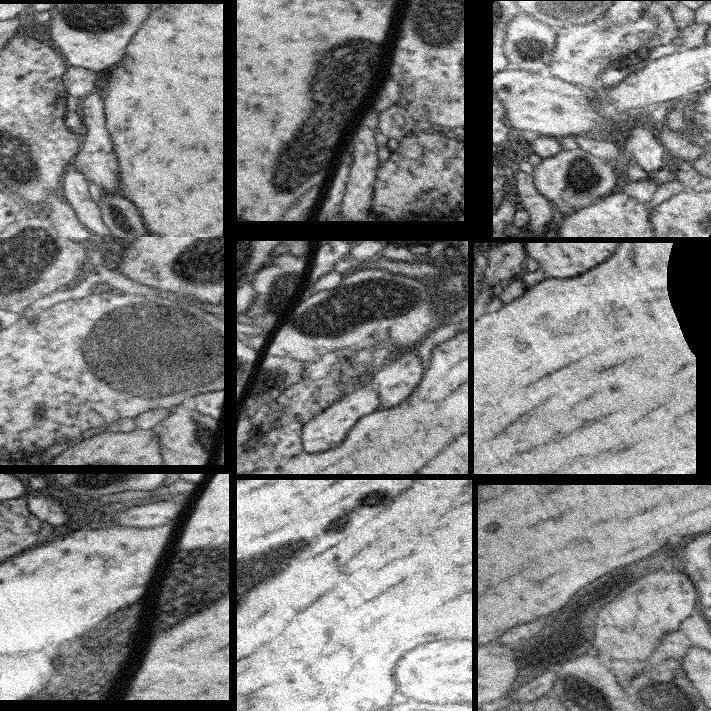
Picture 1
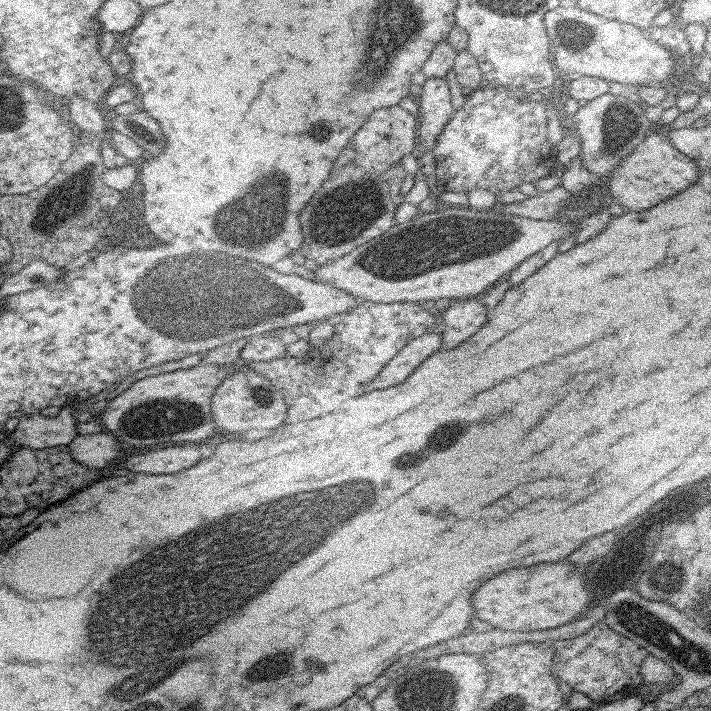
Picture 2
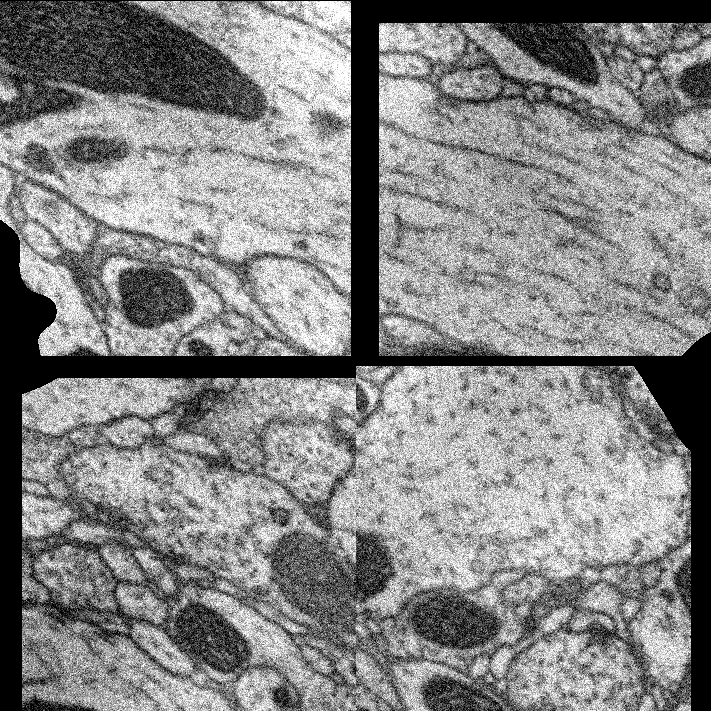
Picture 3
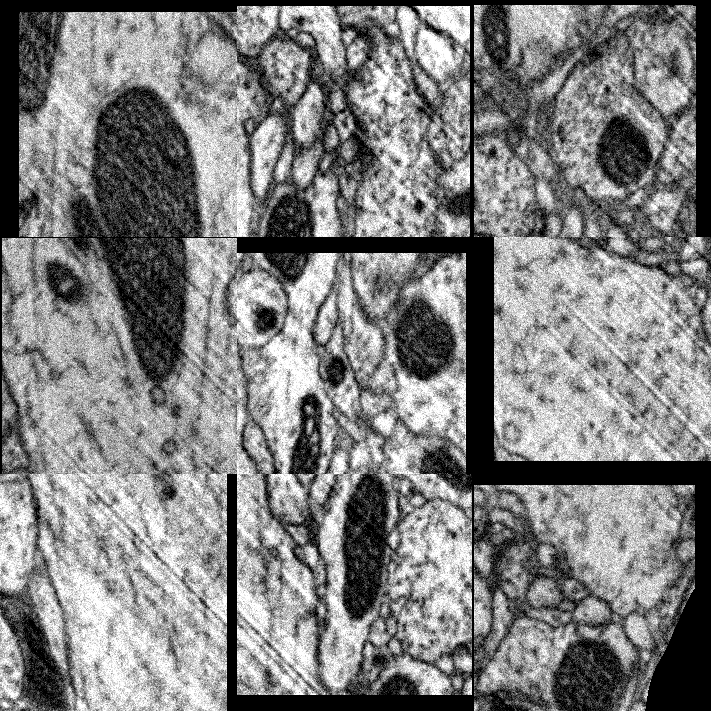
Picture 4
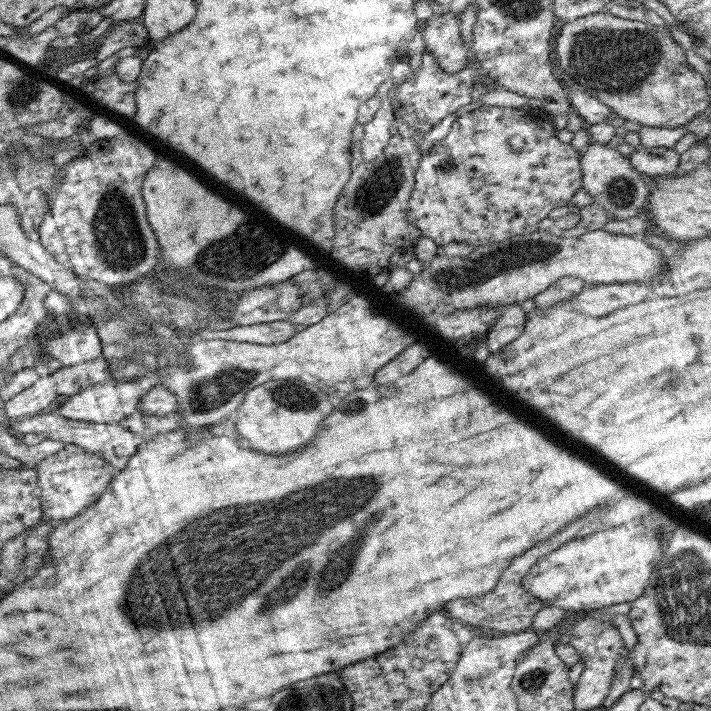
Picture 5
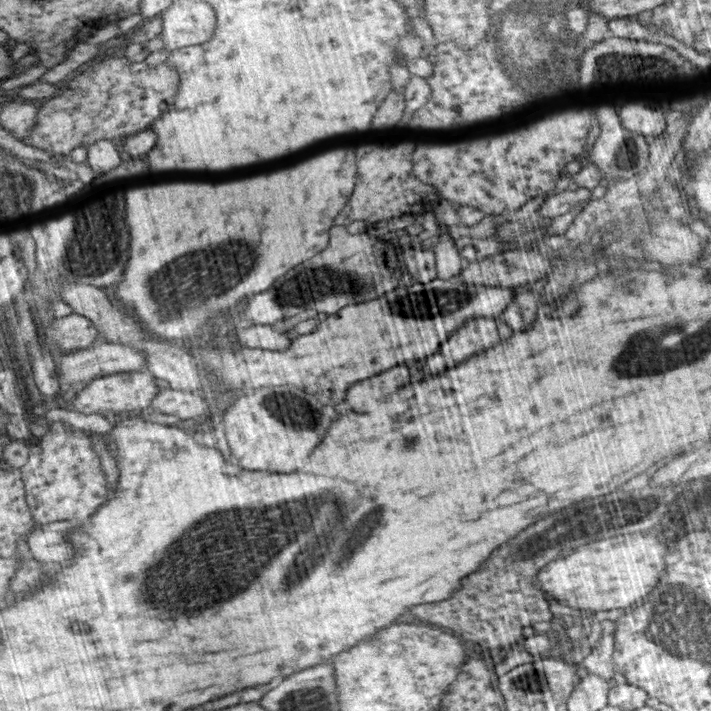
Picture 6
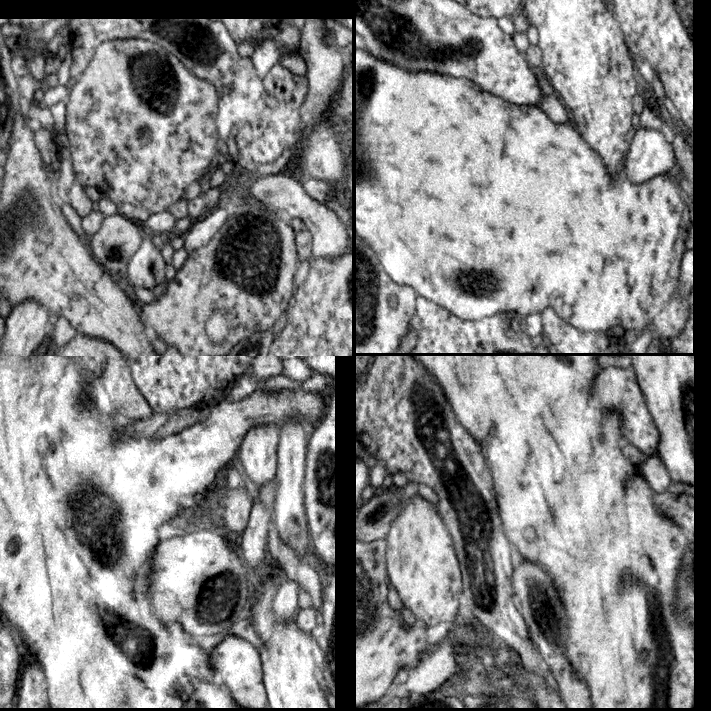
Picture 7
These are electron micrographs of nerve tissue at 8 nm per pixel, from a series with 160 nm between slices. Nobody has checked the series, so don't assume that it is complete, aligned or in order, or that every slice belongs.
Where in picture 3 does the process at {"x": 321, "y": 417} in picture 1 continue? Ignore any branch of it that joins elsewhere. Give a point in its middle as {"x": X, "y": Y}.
{"x": 412, "y": 65}

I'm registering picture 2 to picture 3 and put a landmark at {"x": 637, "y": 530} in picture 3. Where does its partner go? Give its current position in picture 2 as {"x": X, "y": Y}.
{"x": 415, "y": 3}

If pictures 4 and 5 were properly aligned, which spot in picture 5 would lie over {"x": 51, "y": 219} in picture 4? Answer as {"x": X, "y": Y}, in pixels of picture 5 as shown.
{"x": 253, "y": 662}

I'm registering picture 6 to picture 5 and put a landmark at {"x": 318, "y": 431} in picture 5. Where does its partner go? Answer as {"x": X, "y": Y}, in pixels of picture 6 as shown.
{"x": 304, "y": 436}

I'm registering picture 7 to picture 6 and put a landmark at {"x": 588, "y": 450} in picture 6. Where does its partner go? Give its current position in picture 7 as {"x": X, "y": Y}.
{"x": 541, "y": 529}

